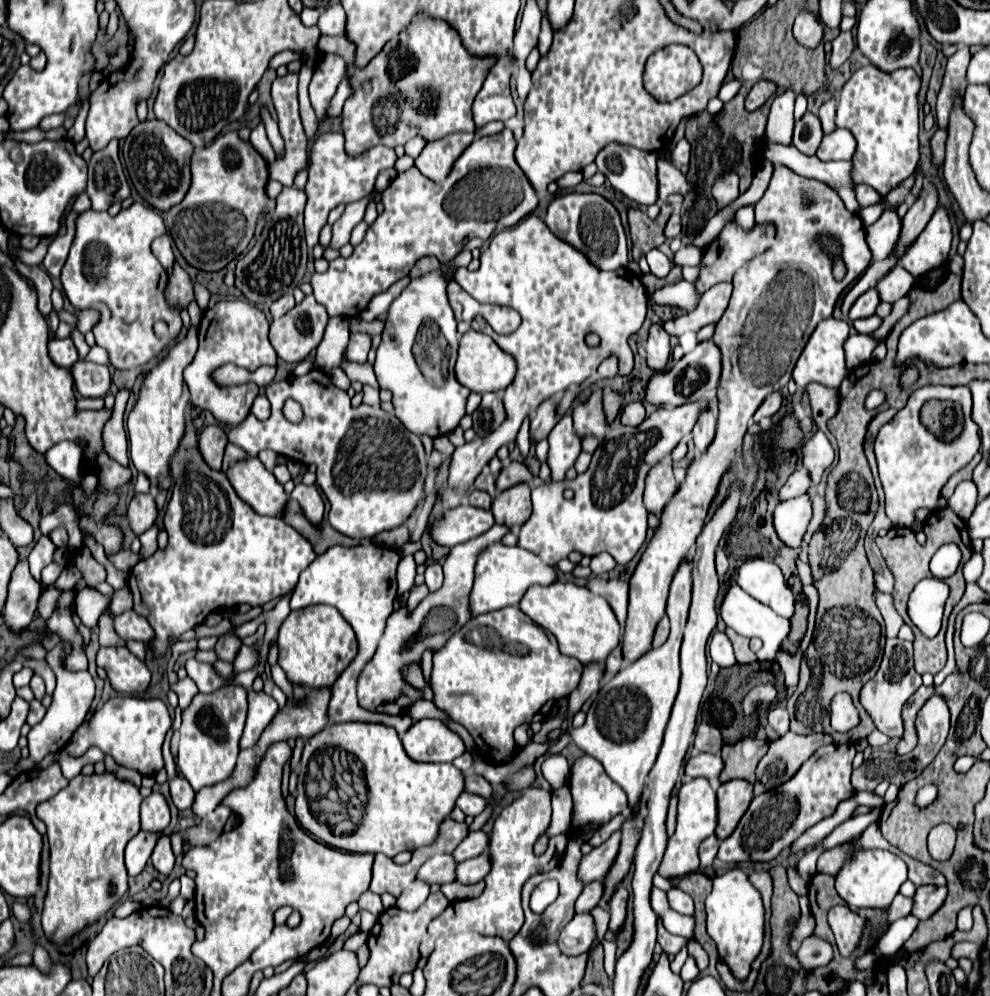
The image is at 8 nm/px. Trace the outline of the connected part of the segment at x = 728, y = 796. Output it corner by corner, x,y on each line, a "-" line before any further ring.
729,780
719,786
717,790
717,806
719,806
719,820
715,828
715,836
725,840
745,814
749,802
753,798
753,786
745,780

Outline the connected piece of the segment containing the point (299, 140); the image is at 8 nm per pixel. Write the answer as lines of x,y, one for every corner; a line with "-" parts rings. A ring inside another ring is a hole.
289,72
287,76
277,78
273,82
271,96
273,96
277,116
279,116
279,130
281,130
281,136
285,140
285,156
269,166
269,180
277,180
283,186
293,186
295,174
301,168
307,168
307,160
309,160
309,156
307,156
307,136
303,132
303,124
301,124
301,116
299,116
298,75

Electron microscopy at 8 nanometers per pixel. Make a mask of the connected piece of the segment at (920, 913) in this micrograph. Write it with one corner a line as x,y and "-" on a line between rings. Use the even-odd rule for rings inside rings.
919,886
913,896
913,910
911,914
919,920
927,920
935,910
941,908
943,900
947,896
945,886

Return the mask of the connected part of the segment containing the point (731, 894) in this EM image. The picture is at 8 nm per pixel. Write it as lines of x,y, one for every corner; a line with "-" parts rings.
739,868
725,872
713,880
713,892
707,902
707,932
715,940
719,956
729,964
735,978
745,980
751,962
757,958
763,946
763,902
761,894
751,886
747,874

